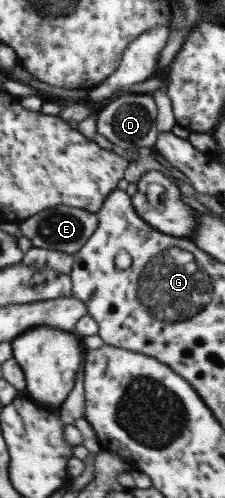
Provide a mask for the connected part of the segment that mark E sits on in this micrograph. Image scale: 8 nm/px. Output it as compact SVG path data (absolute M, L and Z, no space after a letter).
M57 205L55 208L41 210L39 214L23 220L19 224L19 232L21 236L30 240L33 247L73 254L83 246L96 227L95 214L67 205Z

